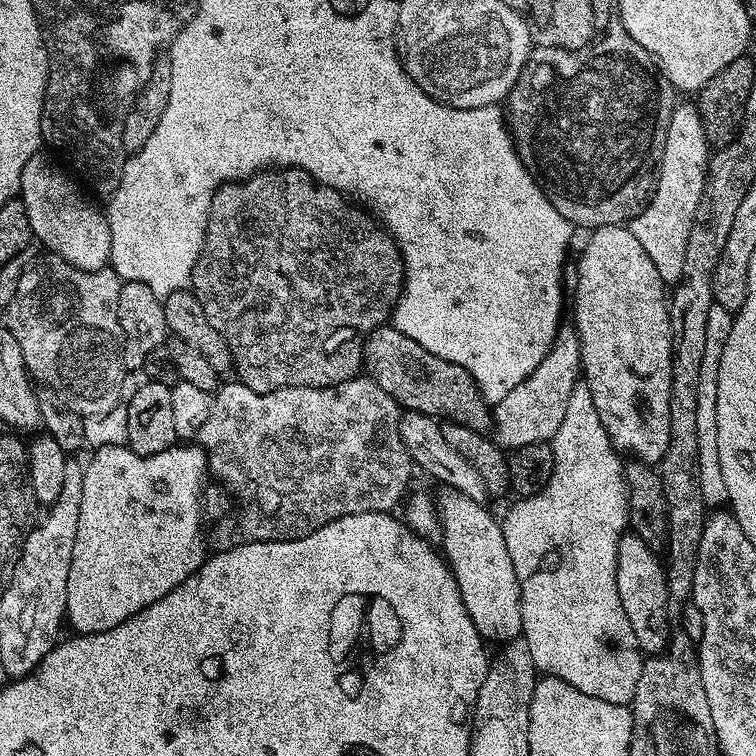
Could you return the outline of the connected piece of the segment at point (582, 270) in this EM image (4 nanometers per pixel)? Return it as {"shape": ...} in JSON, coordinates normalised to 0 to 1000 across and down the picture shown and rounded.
{"shape":[[[808,296],[782,303],[778,319],[767,333],[767,345],[762,349],[762,425],[759,433],[767,448],[767,484],[771,507],[780,516],[780,526],[791,542],[791,553],[807,579],[816,599],[840,606],[852,614],[872,615],[876,601],[881,601],[881,590],[886,590],[886,526],[889,525],[889,438],[886,437],[885,388],[878,370],[870,362],[870,352],[860,347],[860,336],[849,331],[849,320],[839,315],[835,300],[824,296]]]}

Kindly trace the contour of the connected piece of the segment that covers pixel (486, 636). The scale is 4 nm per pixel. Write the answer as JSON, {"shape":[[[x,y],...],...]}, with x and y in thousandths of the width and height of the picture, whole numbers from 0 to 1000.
{"shape":[[[597,648],[583,652],[577,661],[577,675],[582,680],[582,701],[587,714],[585,734],[606,770],[622,823],[627,823],[642,849],[657,847],[657,853],[665,854],[673,847],[689,845],[692,823],[685,759],[680,759],[680,743],[675,743],[675,728],[669,728],[663,689],[657,684],[655,688],[636,663],[616,659],[616,653]]]}

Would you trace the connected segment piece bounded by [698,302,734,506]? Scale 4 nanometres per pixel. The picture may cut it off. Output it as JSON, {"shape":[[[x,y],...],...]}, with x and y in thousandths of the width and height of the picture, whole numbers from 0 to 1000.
{"shape":[[[946,399],[934,419],[934,468],[929,474],[929,495],[923,500],[923,638],[929,643],[929,659],[937,669],[958,669],[963,664],[960,636],[955,632],[955,616],[950,611],[950,479],[955,474],[955,458],[966,442],[970,422],[970,414]]]}

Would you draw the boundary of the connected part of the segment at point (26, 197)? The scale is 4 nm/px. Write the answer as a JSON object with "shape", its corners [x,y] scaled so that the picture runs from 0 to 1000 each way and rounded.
{"shape":[[[58,204],[42,206],[40,214],[29,220],[25,258],[34,272],[34,283],[40,283],[42,311],[54,324],[58,321],[63,327],[60,329],[67,337],[81,339],[103,357],[123,360],[142,354],[148,341],[142,284],[136,279],[132,282],[101,250],[102,239],[89,226],[85,228],[78,228]]]}

